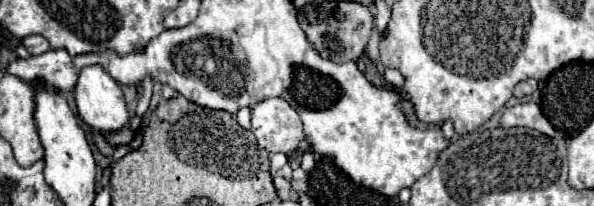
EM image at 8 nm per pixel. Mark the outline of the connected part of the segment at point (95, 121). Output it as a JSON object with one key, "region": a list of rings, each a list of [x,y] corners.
{"region":[[[87,66],[81,70],[77,86],[75,86],[75,100],[77,100],[77,112],[81,120],[91,126],[97,132],[117,132],[129,122],[129,112],[125,106],[125,98],[121,92],[121,86],[117,80],[105,72],[103,66]]]}

